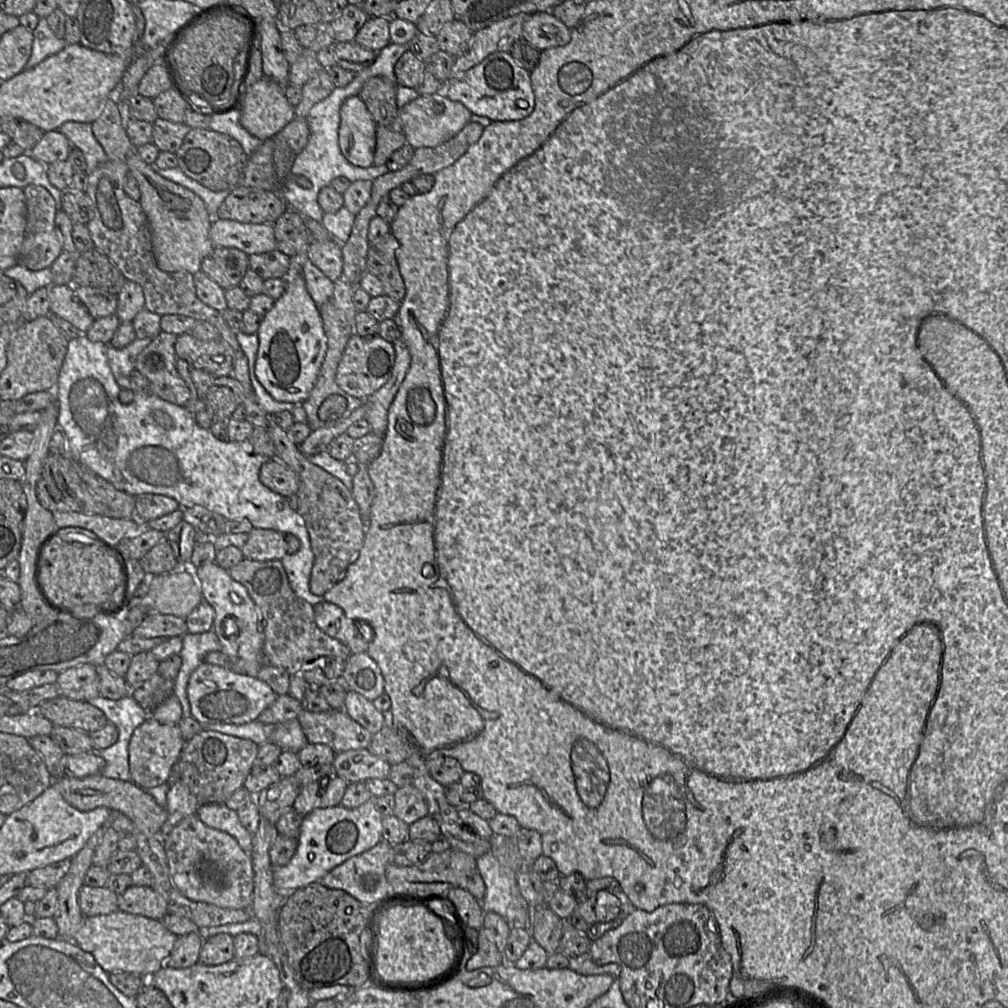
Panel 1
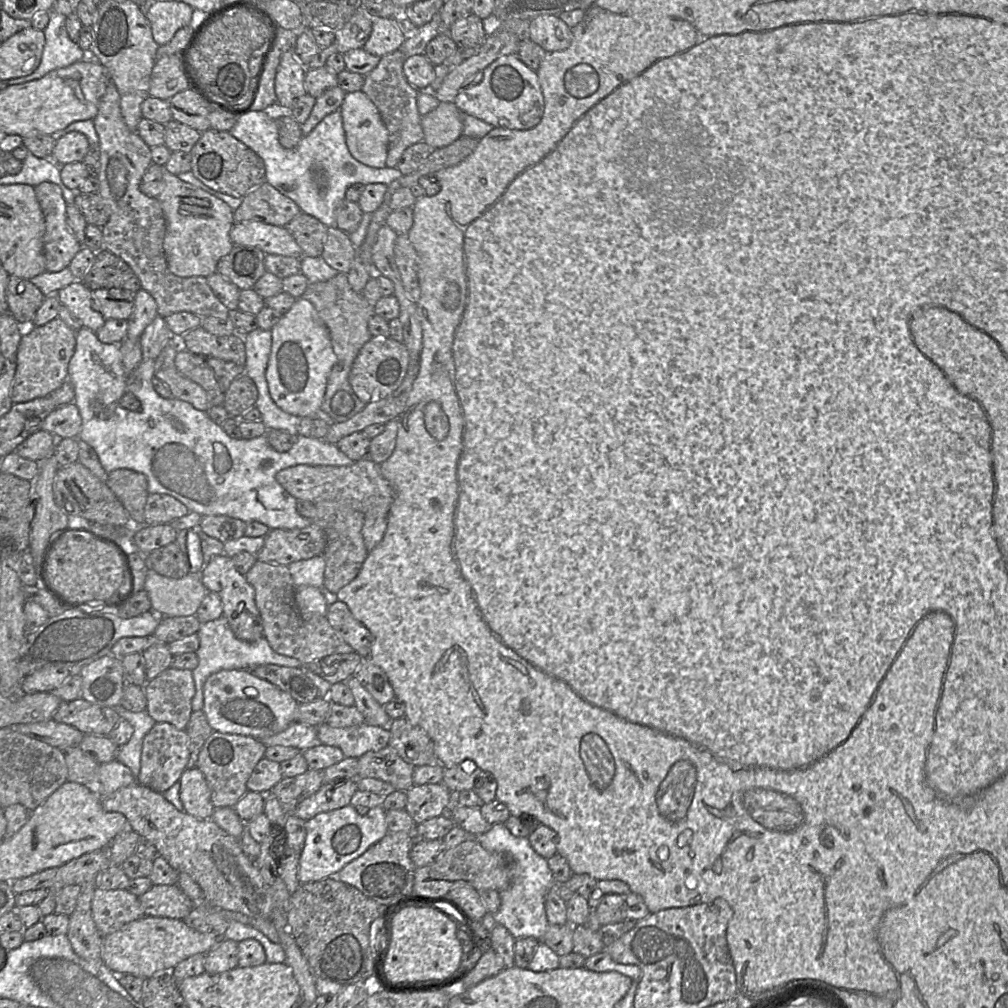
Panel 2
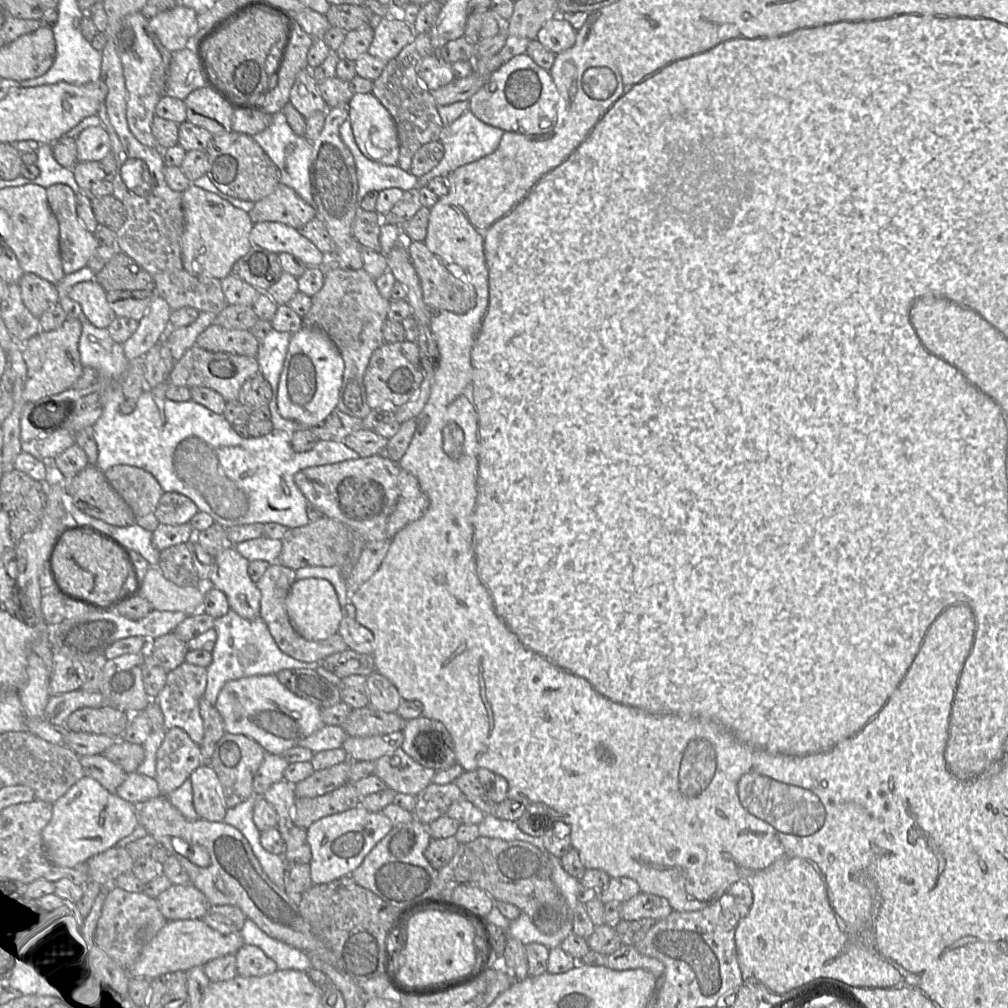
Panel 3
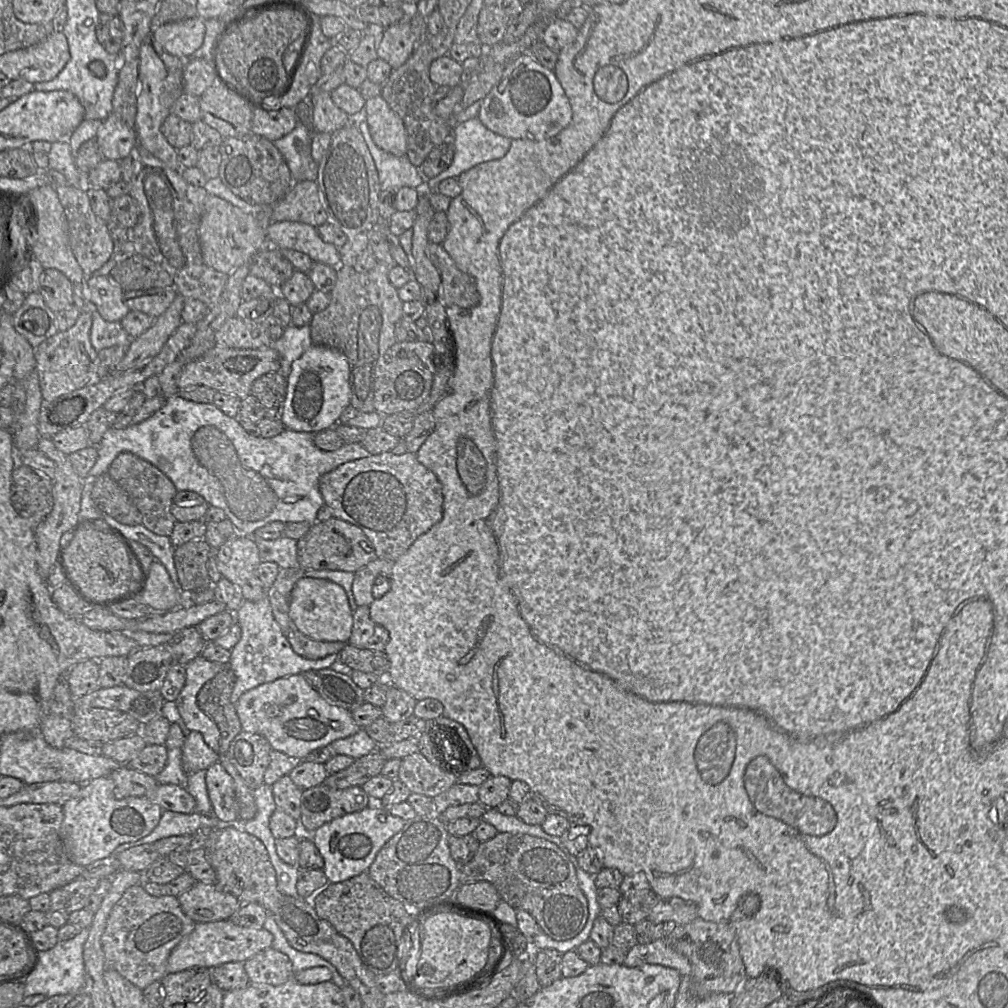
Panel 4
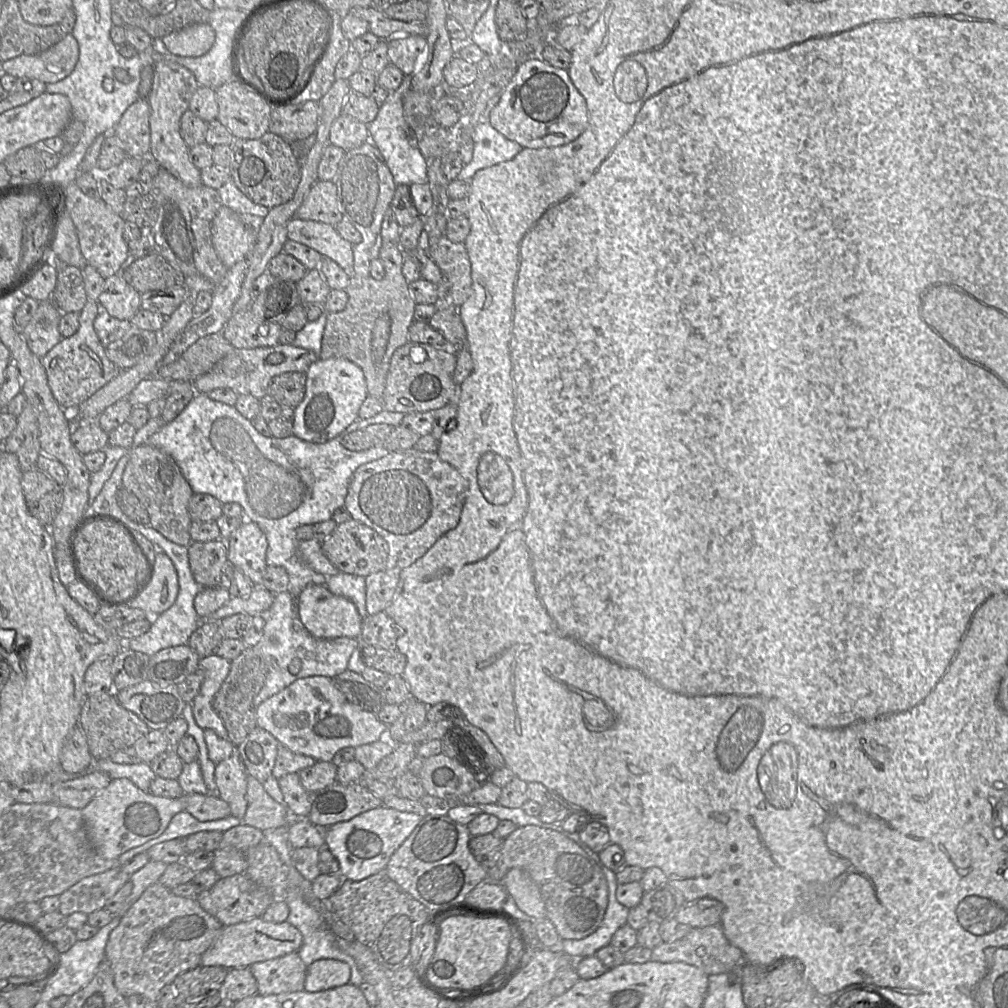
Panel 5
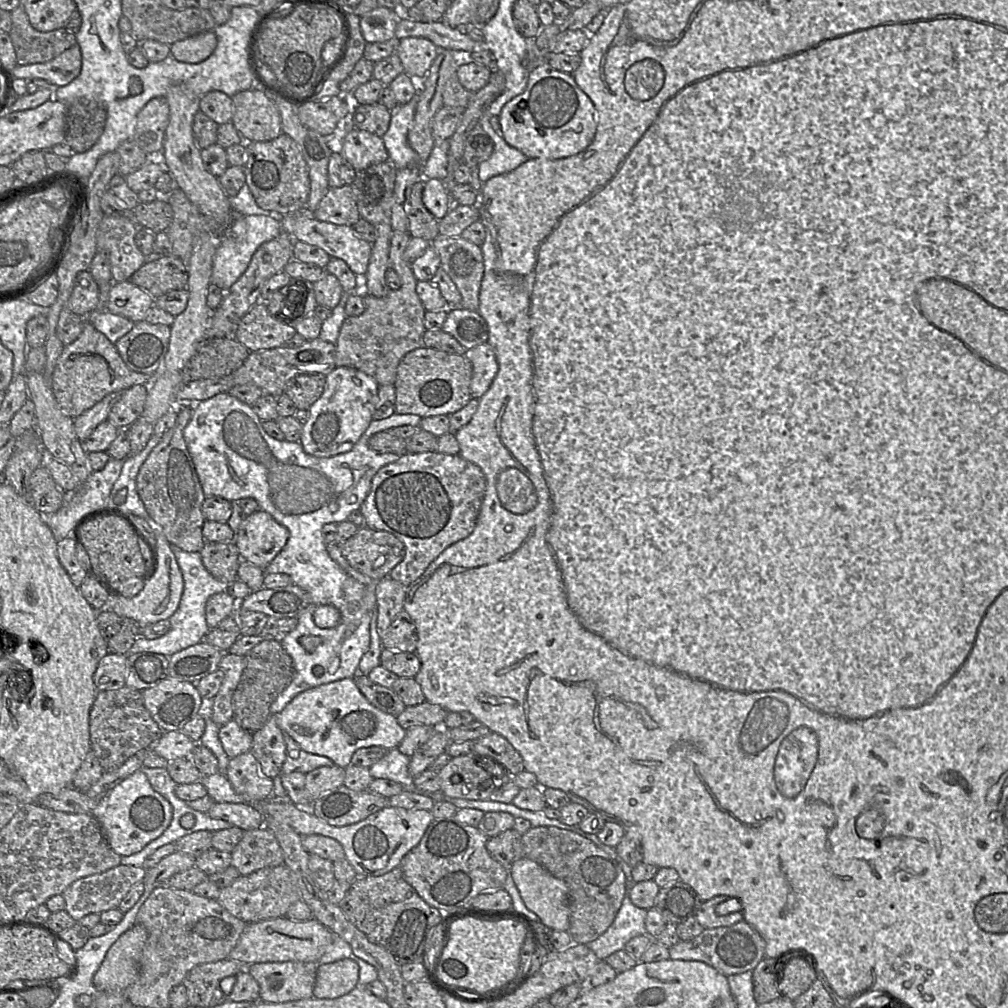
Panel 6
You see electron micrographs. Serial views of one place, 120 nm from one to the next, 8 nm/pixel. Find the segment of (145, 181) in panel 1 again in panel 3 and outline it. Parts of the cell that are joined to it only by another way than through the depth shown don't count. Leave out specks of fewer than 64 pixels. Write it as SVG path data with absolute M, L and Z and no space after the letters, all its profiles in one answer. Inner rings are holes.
M190 185L182 192L185 228L181 239L184 269L194 276L214 277L219 280L229 276L234 264L253 247L250 233L254 226L250 216L219 196Z

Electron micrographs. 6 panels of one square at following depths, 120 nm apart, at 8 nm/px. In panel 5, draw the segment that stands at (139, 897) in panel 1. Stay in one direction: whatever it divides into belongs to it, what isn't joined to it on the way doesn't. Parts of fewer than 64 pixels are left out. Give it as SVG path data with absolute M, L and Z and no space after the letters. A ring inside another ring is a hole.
M236 874L221 878L211 888L201 891L196 900L206 912L226 926L261 918L266 909L276 901L276 898L266 888L256 884L245 874Z

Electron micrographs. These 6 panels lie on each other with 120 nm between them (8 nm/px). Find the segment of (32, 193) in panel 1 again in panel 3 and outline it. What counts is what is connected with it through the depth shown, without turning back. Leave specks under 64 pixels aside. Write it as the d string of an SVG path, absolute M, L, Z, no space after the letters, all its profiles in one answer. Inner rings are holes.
M65 184L46 188L49 207L59 224L59 247L64 274L74 273L87 266L99 244L76 211L76 195Z

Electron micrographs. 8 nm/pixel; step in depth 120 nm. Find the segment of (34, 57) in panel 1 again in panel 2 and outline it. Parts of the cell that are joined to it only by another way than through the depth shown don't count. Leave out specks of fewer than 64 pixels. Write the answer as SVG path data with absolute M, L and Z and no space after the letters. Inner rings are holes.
M50 11L49 23L43 30L45 46L36 70L26 76L2 81L7 81L8 85L30 82L42 78L53 70L67 67L87 58L88 53L82 50L77 42L70 39L66 30L66 17L56 11Z

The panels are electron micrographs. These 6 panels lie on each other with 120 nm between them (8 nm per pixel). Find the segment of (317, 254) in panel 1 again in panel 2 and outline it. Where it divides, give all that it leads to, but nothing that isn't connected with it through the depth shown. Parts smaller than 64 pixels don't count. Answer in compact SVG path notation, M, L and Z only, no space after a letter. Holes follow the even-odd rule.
M332 226L328 227L321 257L338 273L346 274L357 257L357 248L352 244L345 231Z

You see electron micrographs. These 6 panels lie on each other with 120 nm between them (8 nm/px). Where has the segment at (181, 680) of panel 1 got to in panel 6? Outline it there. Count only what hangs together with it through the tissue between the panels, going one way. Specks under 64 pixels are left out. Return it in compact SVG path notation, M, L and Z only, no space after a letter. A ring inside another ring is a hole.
M363 598L357 602L353 610L354 624L349 626L341 615L340 622L333 628L323 629L316 626L313 619L313 607L305 609L297 617L298 624L295 629L287 633L281 640L281 645L291 656L296 674L291 684L277 697L270 707L271 715L282 711L298 694L311 688L328 684L345 678L353 678L358 674L358 665L362 656L370 646L370 623L372 611L370 611ZM302 636L314 636L320 639L313 651L307 651L299 642Z

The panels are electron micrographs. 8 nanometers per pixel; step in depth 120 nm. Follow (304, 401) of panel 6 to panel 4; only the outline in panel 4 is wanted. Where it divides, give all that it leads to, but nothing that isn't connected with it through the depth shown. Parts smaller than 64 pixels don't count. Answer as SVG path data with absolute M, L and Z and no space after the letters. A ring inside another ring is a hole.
M269 372L257 378L252 386L250 395L266 408L278 407L285 401L287 379L278 372Z

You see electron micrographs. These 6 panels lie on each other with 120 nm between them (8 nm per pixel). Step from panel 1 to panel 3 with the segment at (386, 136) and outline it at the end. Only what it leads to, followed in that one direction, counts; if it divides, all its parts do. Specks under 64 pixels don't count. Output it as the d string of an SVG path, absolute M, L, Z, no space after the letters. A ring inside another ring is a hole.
M428 33L416 34L415 39L406 45L399 54L386 63L381 75L373 81L372 94L381 102L392 116L398 134L399 159L398 166L404 171L410 171L412 158L417 150L430 142L438 141L445 125L438 113L433 94L418 79L417 65L426 57L436 54Z

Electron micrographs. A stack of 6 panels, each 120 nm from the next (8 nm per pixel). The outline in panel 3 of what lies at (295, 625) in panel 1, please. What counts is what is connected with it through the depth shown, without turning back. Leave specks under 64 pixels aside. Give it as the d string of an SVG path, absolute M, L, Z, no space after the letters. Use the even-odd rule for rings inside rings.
M277 563L270 565L263 576L256 582L256 586L261 593L259 616L266 623L279 649L302 662L321 661L334 653L347 650L348 646L339 633L335 633L325 640L311 641L303 638L295 631L286 611L286 598L296 580L295 570Z

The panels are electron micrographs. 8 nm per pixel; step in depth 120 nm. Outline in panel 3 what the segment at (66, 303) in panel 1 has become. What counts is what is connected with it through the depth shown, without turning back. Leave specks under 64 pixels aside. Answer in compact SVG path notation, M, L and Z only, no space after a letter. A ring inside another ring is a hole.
M95 280L75 284L67 295L79 303L86 319L97 328L107 328L117 317L107 301L107 292Z

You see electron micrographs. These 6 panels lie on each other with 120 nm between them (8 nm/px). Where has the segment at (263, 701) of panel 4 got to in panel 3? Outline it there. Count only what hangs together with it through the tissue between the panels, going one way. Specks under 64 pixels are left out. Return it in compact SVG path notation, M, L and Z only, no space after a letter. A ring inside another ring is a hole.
M258 675L230 680L218 693L215 707L220 713L226 733L243 734L258 742L267 753L282 755L286 750L299 746L299 742L312 735L325 724L321 708L289 691L276 675Z

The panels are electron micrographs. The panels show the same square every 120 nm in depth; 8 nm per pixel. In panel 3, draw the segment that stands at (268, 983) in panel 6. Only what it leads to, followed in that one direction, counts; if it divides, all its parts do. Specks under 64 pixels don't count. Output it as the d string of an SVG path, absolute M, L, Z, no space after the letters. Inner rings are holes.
M244 944L236 952L237 972L244 977L260 977L278 970L274 960L256 945Z

